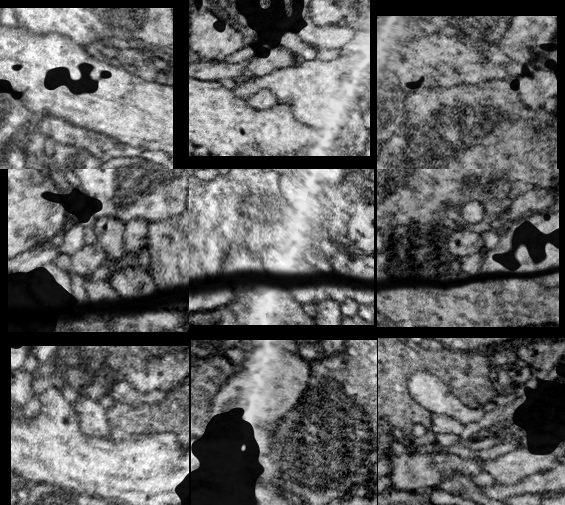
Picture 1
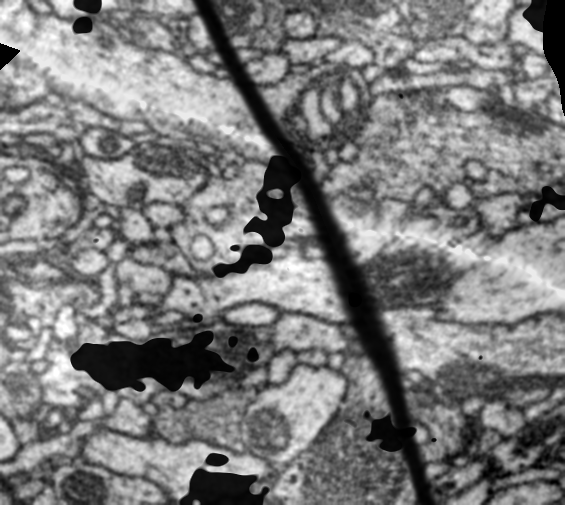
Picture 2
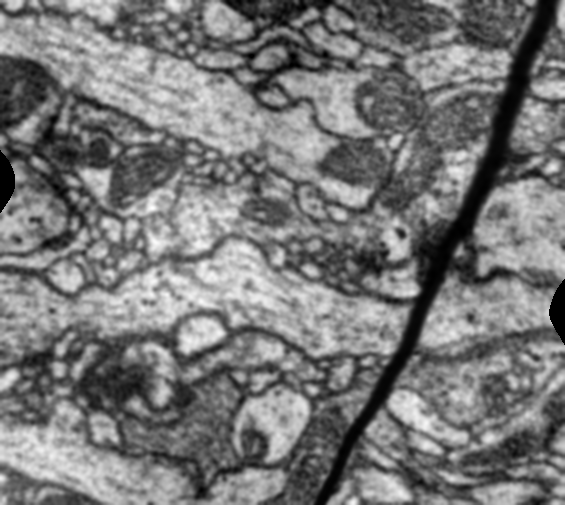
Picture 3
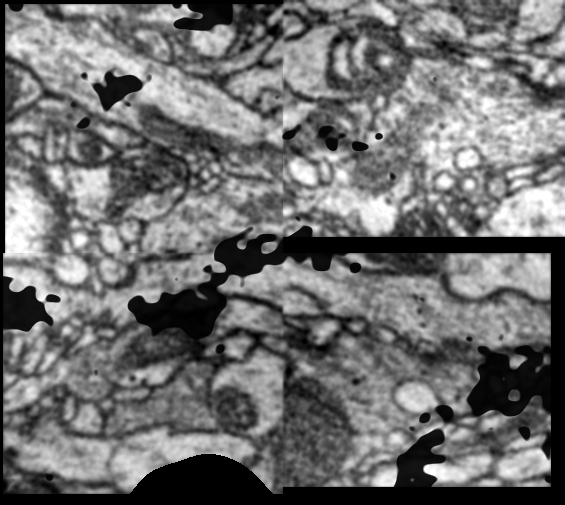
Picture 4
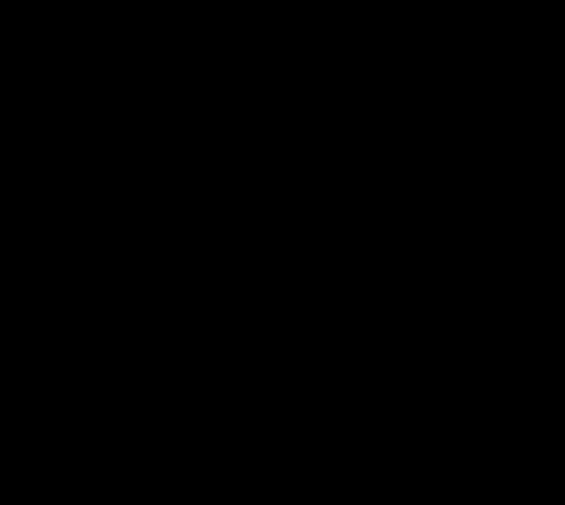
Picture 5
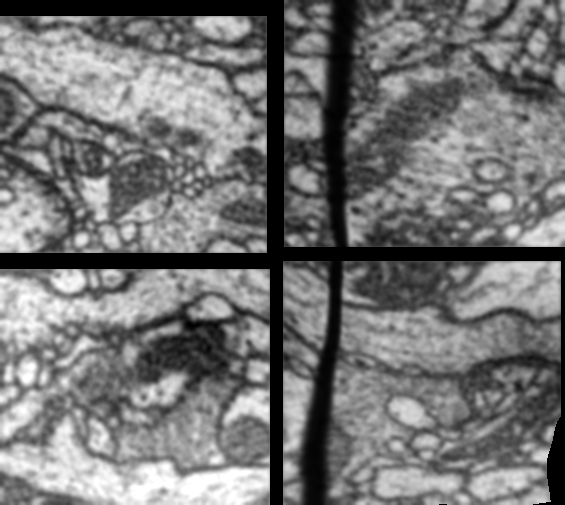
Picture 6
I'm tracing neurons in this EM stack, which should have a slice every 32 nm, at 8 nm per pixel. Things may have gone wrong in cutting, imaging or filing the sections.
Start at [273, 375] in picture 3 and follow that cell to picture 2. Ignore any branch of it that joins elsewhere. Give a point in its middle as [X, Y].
[280, 367]

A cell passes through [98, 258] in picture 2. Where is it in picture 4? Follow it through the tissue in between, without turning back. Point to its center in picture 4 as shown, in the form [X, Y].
[71, 270]

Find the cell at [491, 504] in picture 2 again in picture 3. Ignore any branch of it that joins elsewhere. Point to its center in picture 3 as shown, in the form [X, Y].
[507, 495]

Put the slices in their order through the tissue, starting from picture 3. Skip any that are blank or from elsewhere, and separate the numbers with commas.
3, 1, 6, 4, 2

